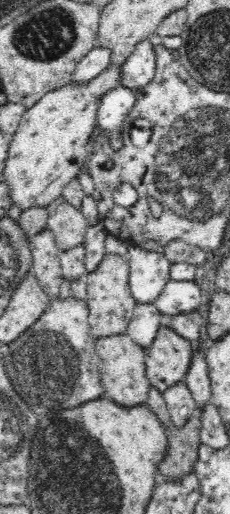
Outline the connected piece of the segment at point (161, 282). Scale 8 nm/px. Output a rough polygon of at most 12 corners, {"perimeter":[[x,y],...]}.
{"perimeter":[[130,245],[129,288],[152,304],[171,281],[163,251]]}

